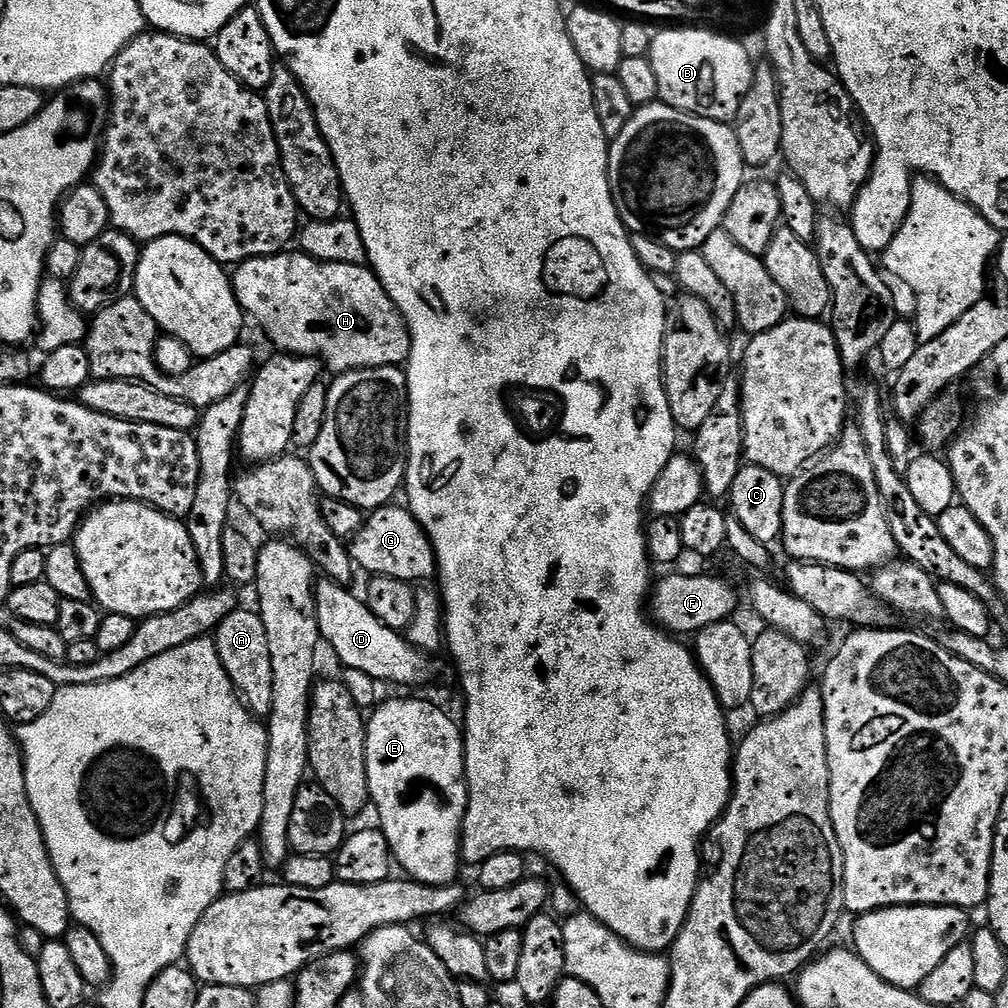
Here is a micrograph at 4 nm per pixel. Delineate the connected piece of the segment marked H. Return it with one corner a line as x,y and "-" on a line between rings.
285,250
278,253
277,256
259,256
258,258
243,260
241,264
235,265
230,279
232,281
232,289
236,295
237,302
240,303
240,307
244,309
245,313
251,319
253,316
264,327
265,334
280,347
277,349
281,353
291,354
293,356
310,356
313,360
323,365
327,371
329,368
332,374
353,372
359,368
381,368
382,366
390,366
391,364
404,366
408,363
408,356
412,352
412,334
408,331
407,324
404,323
404,315
398,310
398,306
394,306
390,294
386,294
382,282
376,277
376,273
372,271
371,267
362,264
322,262
321,260
315,260
309,256
305,256
299,250

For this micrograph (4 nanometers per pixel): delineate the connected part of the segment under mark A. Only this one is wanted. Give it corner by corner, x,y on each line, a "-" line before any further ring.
244,606
237,607
214,629
214,643
226,674
236,687
237,696
253,716
268,717
274,702
274,670
270,667
270,641
266,638
266,626
259,611
247,612

